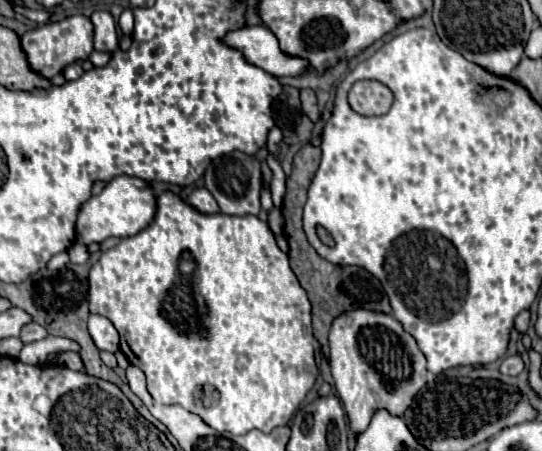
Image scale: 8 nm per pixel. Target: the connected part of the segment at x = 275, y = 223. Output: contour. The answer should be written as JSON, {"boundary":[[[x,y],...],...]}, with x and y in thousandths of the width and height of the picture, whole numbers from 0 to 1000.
{"boundary":[[[509,459],[509,463],[502,463],[498,472],[494,472],[494,499],[498,499],[498,508],[502,508],[502,517],[509,517],[509,521],[520,521],[520,477],[517,477],[517,463]]]}

